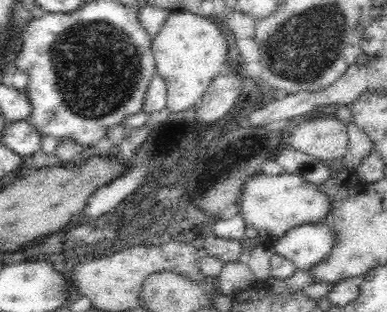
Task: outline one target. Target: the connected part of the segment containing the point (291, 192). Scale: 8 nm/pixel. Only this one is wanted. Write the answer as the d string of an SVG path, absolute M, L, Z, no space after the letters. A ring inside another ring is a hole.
M261 172L243 180L237 204L247 227L256 229L259 239L266 244L280 239L288 229L296 225L324 221L332 207L332 201L320 192L315 183L309 182L302 175L286 172L279 175Z

